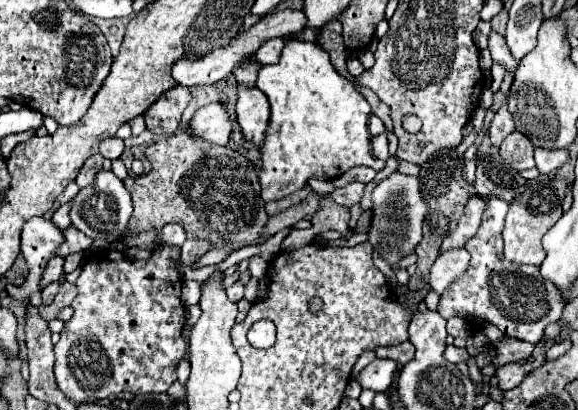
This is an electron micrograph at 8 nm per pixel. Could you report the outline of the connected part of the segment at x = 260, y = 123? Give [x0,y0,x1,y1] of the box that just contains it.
[236,86,270,146]

